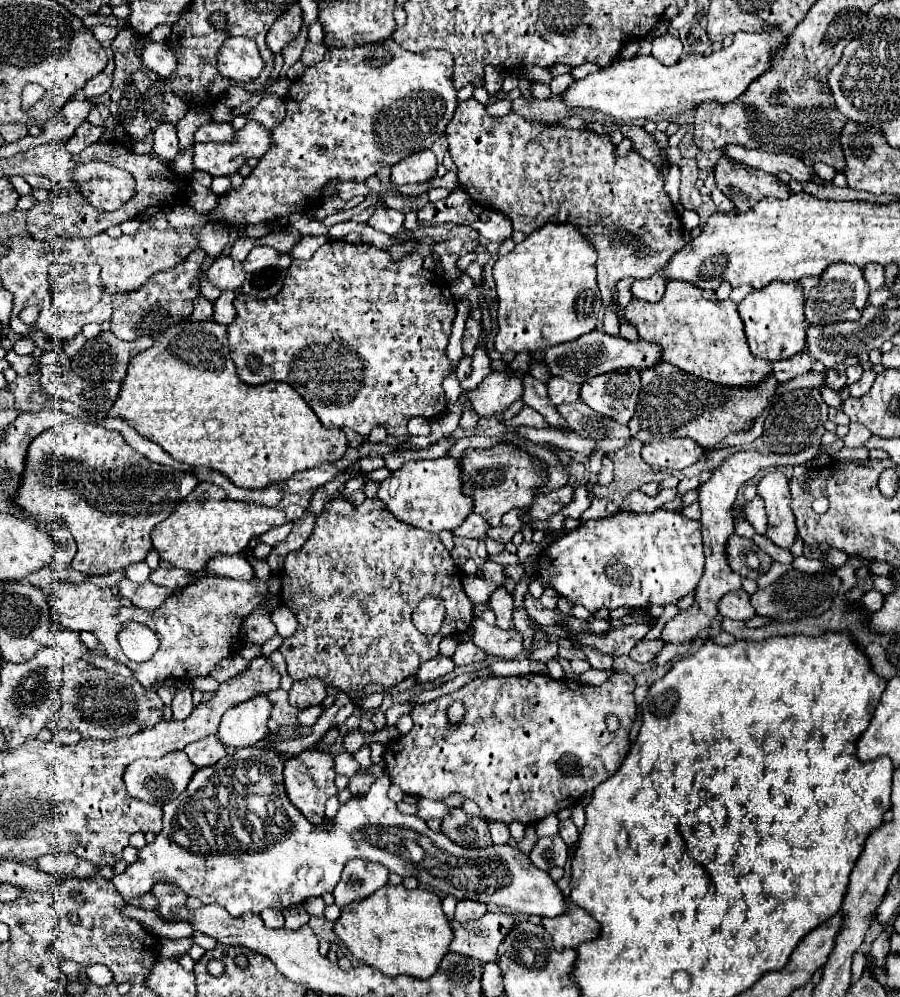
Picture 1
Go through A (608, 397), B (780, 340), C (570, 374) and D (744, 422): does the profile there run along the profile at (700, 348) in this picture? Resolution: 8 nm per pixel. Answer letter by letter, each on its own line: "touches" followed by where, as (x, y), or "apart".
A: apart
B: touches (746, 338)
C: touches (655, 344)
D: touches (710, 380)

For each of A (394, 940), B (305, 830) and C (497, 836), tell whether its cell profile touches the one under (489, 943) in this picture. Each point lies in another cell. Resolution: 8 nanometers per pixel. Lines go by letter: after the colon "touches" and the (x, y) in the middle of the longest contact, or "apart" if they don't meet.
A: touches (452, 935)
B: touches (504, 909)
C: apart

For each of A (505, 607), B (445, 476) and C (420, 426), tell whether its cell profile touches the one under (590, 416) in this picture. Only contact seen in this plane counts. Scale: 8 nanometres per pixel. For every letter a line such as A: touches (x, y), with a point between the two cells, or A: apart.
A: apart
B: apart
C: apart

